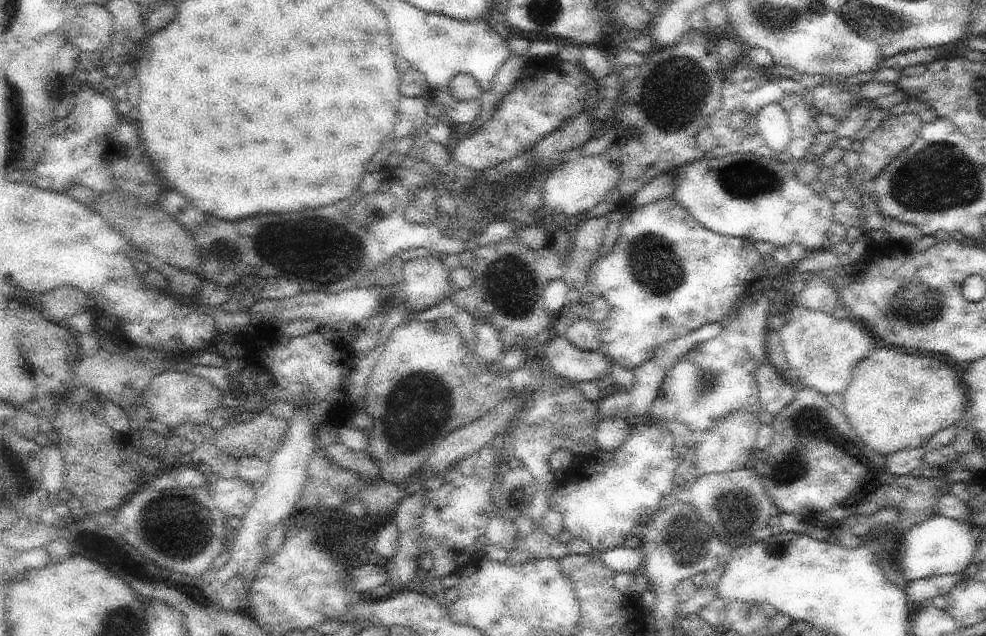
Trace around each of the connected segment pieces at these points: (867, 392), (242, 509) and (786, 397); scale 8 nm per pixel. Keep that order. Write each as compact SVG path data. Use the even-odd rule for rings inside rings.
M884 346L855 366L852 380L841 395L842 410L854 432L878 454L886 456L904 449L924 448L938 431L967 422L969 404L960 372L960 367L950 368L936 358L896 352Z
M239 476L233 479L224 477L217 478L208 484L209 495L216 505L226 516L238 516L242 518L254 502L258 486L246 482Z
M770 362L760 366L756 378L762 409L770 414L776 416L796 398L798 390L792 390L787 375L780 374Z

